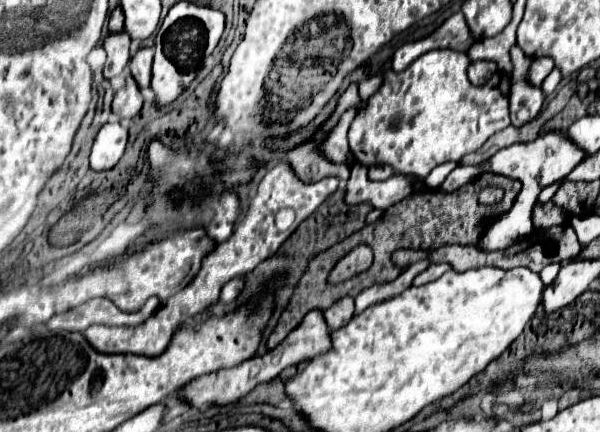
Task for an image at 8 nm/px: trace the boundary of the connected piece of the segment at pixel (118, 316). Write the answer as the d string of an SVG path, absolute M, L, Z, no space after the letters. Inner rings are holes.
M95 298L85 302L79 308L73 308L69 312L65 312L63 316L57 316L53 322L49 322L49 328L61 328L61 330L69 330L69 332L83 332L87 326L91 324L105 324L105 326L137 326L143 320L147 320L147 316L151 316L151 312L159 306L157 298L149 298L145 302L145 306L139 312L123 312L119 310L111 300L107 298Z

